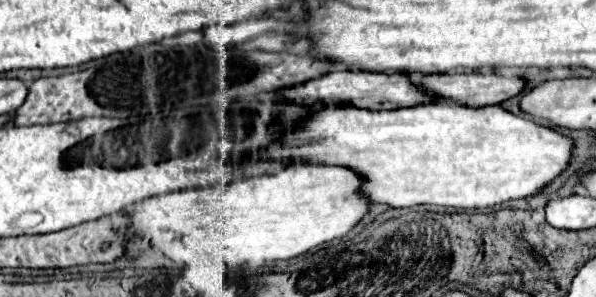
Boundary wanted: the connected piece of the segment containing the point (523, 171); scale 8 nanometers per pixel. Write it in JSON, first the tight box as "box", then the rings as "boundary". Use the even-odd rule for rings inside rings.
{"box":[263,101,575,209],"boundary":[[[441,101],[395,111],[323,109],[263,157],[351,167],[365,175],[363,191],[373,203],[485,209],[537,195],[569,167],[573,151],[575,139],[569,135],[513,115],[501,105],[467,107]]]}

